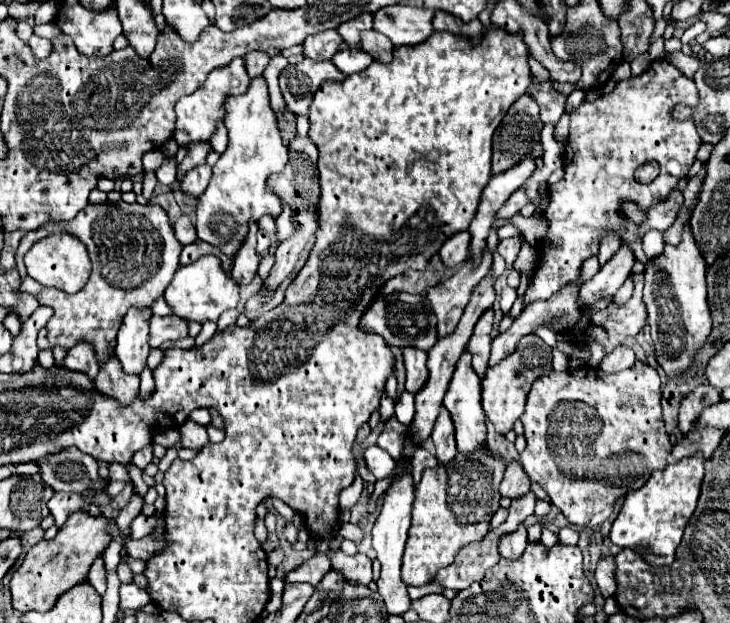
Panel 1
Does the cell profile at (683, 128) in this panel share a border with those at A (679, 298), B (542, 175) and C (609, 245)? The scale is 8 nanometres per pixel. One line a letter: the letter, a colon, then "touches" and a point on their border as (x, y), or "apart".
A: apart
B: touches (563, 156)
C: touches (603, 236)

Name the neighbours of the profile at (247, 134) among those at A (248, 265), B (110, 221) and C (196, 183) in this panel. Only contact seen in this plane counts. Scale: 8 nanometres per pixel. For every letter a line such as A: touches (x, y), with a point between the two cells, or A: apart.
A: touches (244, 239)
B: apart
C: touches (207, 184)

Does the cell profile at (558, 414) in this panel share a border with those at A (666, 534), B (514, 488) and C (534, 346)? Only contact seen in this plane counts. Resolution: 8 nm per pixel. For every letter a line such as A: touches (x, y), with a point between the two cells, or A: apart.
A: touches (646, 481)
B: touches (525, 472)
C: touches (529, 392)

